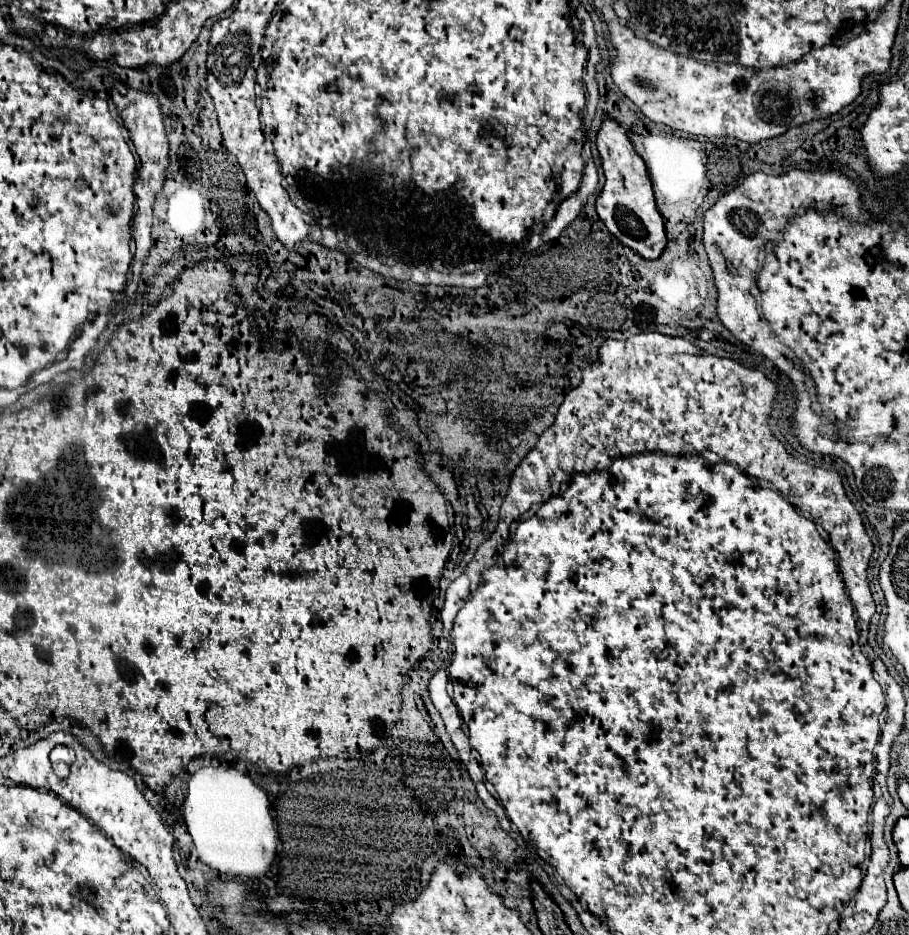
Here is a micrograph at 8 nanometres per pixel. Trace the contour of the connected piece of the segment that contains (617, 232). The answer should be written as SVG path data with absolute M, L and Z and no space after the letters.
M605 120L597 134L597 150L601 156L605 186L595 202L599 218L605 222L609 232L625 246L635 250L645 260L657 260L667 246L665 222L657 210L655 196L651 190L651 178L645 162L633 150L625 130L615 120Z

